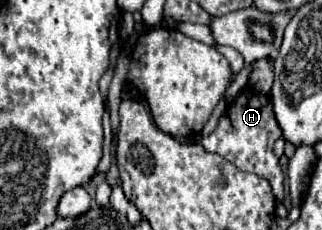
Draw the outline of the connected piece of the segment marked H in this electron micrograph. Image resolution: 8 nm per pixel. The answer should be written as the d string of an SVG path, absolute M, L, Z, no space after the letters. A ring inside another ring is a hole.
M244 89L240 93L240 97L236 97L236 101L220 117L216 131L210 133L208 137L200 137L200 143L208 151L218 153L224 159L228 159L230 163L234 163L240 171L256 173L256 175L268 179L268 183L272 185L274 197L280 201L280 199L284 199L284 173L280 169L278 157L272 151L274 141L280 137L282 137L282 131L274 119L270 97L268 95L256 95L250 89Z

